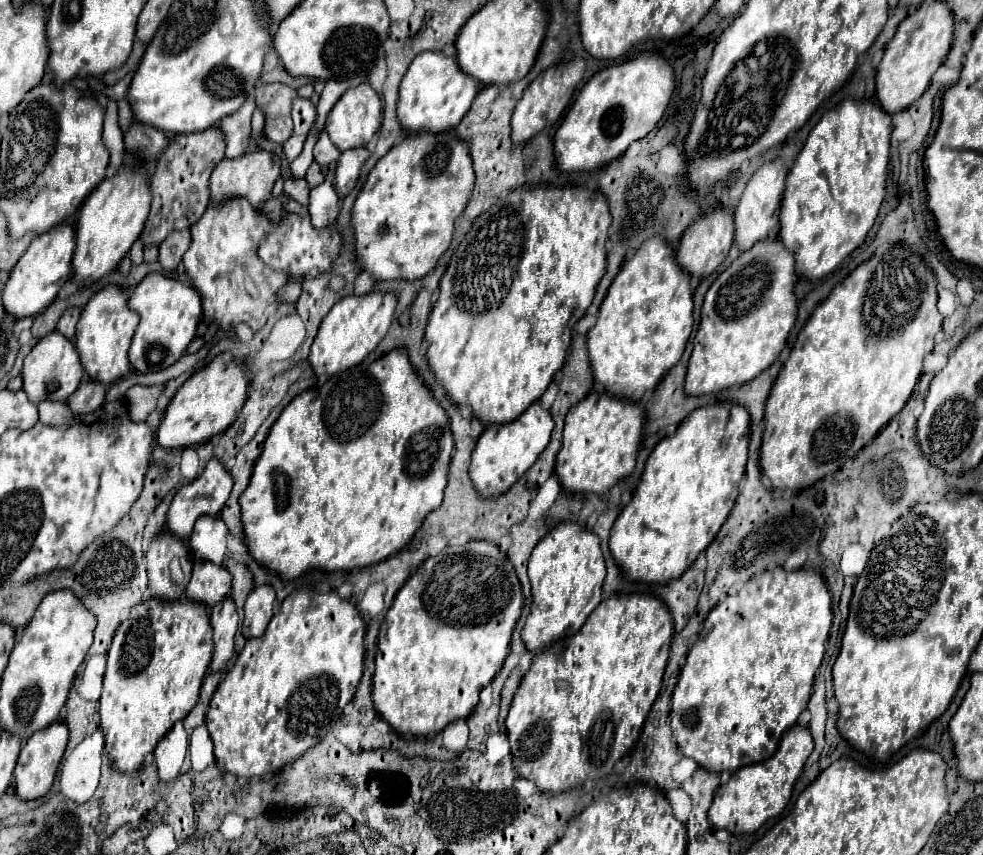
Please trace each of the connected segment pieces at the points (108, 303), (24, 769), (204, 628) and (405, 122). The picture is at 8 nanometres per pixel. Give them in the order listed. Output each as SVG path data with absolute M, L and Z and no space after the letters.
M107 285L105 289L97 291L89 303L85 305L81 319L77 323L77 337L75 345L81 357L81 365L85 373L93 381L101 381L105 385L121 379L129 369L127 349L131 345L131 337L139 325L139 315L127 307L127 293L117 285Z
M55 721L49 727L33 733L25 741L25 745L21 747L21 753L19 753L15 775L13 775L13 787L21 799L37 799L37 797L43 797L51 789L59 761L67 747L67 737L69 737L67 725L63 721Z
M151 597L131 609L129 617L115 631L113 643L109 647L103 693L99 699L99 727L105 733L105 751L113 757L113 765L119 771L137 771L143 765L145 757L153 753L155 745L167 735L173 723L185 719L191 707L195 707L199 699L199 687L209 669L211 657L213 631L205 605L185 599L163 601Z
M425 51L409 65L397 101L397 117L407 131L447 131L459 125L459 119L469 111L481 83L461 71L455 57L447 57L441 51Z

